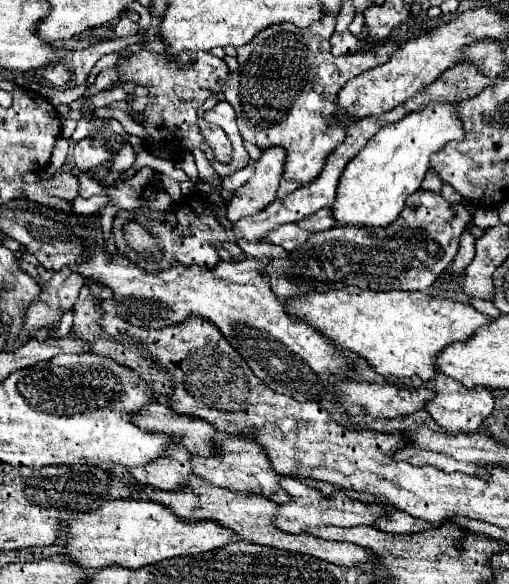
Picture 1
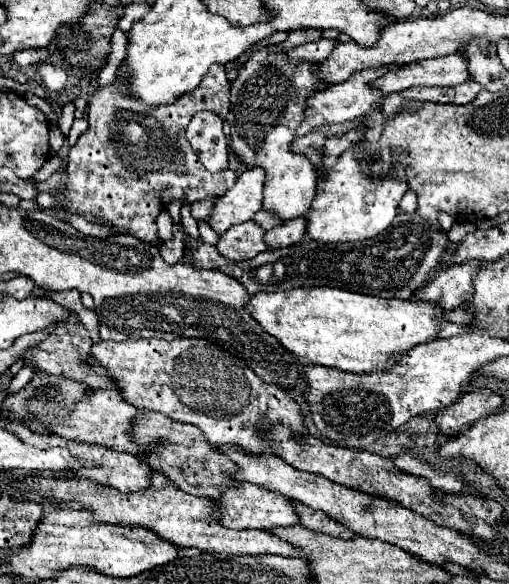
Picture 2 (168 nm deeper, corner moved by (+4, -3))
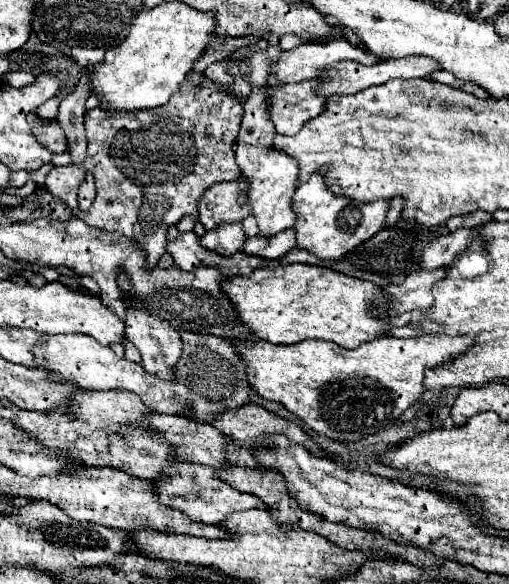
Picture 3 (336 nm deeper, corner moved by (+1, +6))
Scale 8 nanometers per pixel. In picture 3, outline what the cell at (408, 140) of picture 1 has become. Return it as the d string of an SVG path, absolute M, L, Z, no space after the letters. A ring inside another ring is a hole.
M319 174L311 176L305 184L301 184L293 194L293 210L297 214L295 234L297 248L305 248L325 262L341 262L349 252L367 242L385 226L385 214L389 210L387 200L363 204L355 200L347 200L345 196L331 196L323 178Z

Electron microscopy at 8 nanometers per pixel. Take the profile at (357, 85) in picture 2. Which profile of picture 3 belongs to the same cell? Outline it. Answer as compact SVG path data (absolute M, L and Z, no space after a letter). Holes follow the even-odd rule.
M307 80L267 88L269 120L275 124L279 134L295 136L307 120L315 118L323 110L325 98L313 92L317 84L319 80Z

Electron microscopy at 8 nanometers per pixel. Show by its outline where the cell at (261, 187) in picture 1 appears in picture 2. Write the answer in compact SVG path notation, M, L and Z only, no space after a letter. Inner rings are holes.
M252 167L240 173L236 185L216 201L208 225L222 235L228 227L252 219L262 207L264 179L266 173L262 167Z

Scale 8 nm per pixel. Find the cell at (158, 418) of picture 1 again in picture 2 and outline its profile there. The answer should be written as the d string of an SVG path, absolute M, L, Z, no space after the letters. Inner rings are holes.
M96 389L90 393L88 401L80 401L74 407L74 413L70 415L70 419L66 421L48 421L48 427L52 431L56 431L58 435L66 437L66 439L74 439L74 441L92 441L98 445L108 445L112 449L120 449L120 451L128 451L128 453L144 453L144 445L136 445L132 441L132 423L140 417L140 409L136 409L134 405L130 405L120 391L112 389L112 391L104 391L104 389Z

